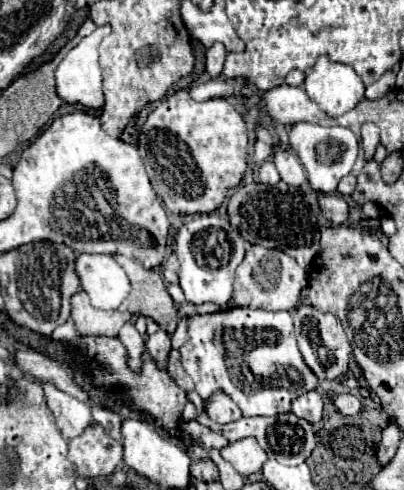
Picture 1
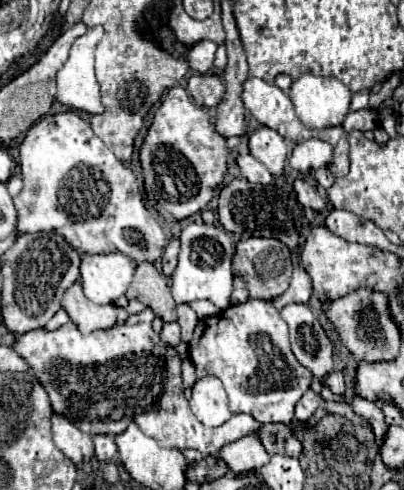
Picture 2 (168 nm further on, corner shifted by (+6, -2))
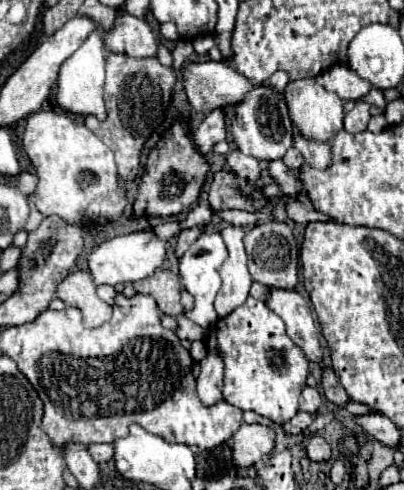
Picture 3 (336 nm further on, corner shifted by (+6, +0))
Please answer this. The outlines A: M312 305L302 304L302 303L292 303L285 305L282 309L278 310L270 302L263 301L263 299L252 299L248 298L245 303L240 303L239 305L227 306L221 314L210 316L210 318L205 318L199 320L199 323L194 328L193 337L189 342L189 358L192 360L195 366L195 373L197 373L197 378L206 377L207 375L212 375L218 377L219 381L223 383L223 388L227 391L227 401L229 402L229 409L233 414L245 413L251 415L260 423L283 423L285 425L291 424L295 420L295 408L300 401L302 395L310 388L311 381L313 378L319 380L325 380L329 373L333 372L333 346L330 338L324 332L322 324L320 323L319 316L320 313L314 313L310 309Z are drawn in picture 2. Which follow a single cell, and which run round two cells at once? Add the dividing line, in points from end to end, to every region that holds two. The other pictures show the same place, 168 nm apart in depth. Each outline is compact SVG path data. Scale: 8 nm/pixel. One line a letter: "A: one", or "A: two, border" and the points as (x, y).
A: two, border (279, 310), (281, 319), (288, 327), (288, 340), (295, 358), (313, 377)

